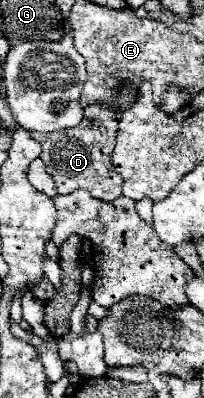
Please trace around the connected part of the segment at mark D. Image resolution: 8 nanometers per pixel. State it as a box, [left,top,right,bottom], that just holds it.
[32,104,122,202]

